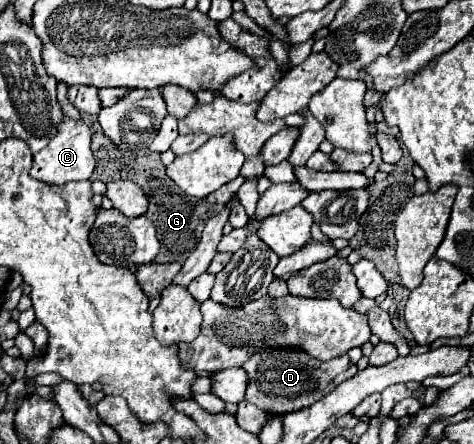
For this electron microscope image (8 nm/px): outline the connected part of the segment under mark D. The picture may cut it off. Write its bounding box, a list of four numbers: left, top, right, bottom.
[242,348,358,414]

